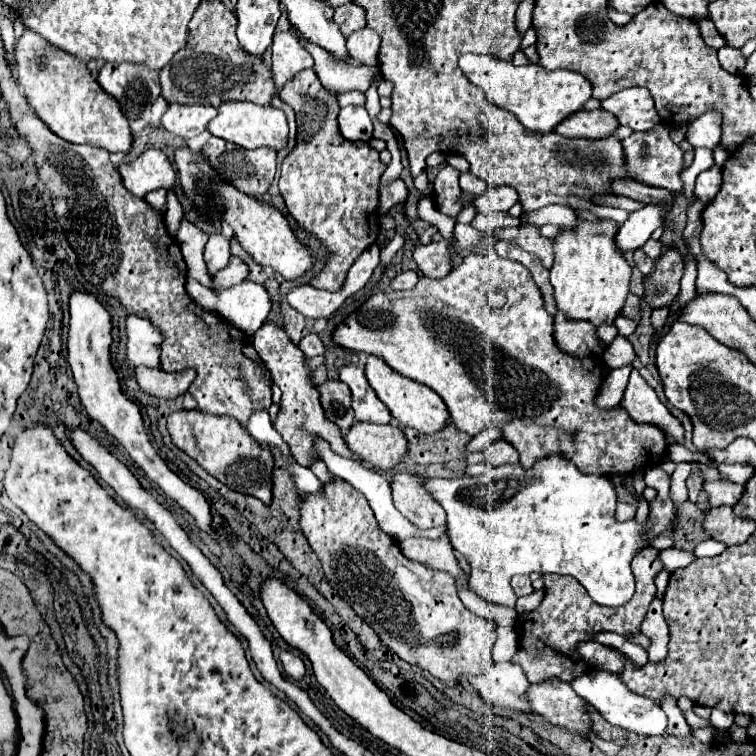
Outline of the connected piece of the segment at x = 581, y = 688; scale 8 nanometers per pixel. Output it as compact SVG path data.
M589 672L587 676L577 676L571 682L573 690L585 700L589 702L609 724L631 730L635 734L643 734L643 736L665 736L667 730L667 716L661 710L661 706L641 694L631 692L619 678L619 674L611 674L611 672Z

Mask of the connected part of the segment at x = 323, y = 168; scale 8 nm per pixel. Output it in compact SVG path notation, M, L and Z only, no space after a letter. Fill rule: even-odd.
M305 70L295 74L281 90L279 98L289 104L295 110L297 118L297 144L287 154L287 158L281 164L281 178L279 178L279 192L285 200L285 206L289 214L297 220L297 224L317 238L327 252L327 264L325 268L315 274L307 284L319 290L339 290L345 282L345 276L353 262L359 258L363 250L367 250L371 244L375 244L379 236L379 178L385 170L385 164L379 162L379 152L373 150L367 142L349 142L343 140L339 128L337 128L337 98L327 88L321 86L317 74L313 70Z

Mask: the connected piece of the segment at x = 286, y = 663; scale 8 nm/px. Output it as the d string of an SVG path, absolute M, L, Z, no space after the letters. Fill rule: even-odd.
M281 652L281 662L283 662L283 668L285 668L289 678L293 678L293 680L301 680L303 678L305 664L303 664L303 660L297 654Z

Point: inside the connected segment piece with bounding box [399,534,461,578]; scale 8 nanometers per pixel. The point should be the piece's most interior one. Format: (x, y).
(438, 554)

